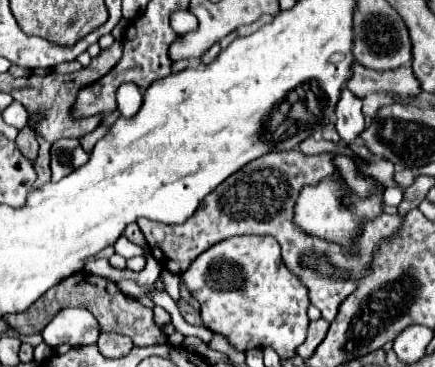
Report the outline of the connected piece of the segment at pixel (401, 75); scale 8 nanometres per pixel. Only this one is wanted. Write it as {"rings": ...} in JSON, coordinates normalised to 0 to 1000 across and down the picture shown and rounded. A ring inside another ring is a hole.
{"rings":[[[825,172],[807,177],[807,215],[798,221],[798,243],[821,264],[839,264],[844,253],[913,253],[913,259],[963,259],[963,226],[945,193],[945,183],[917,183],[913,193],[848,193]]]}

